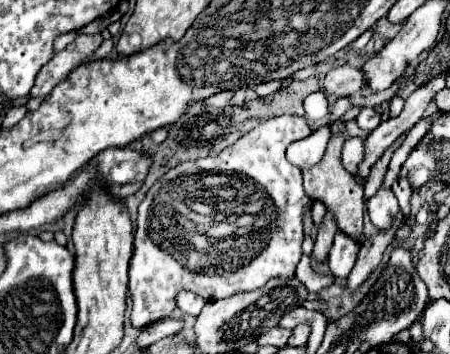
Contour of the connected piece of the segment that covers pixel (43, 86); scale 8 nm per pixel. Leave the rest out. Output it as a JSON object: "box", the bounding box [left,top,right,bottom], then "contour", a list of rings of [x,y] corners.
{"box":[30,34,103,99],"contour":[[[101,34],[81,35],[73,43],[69,43],[63,51],[55,53],[53,59],[47,65],[43,65],[41,71],[37,73],[37,79],[35,79],[35,85],[30,91],[30,97],[47,99],[51,89],[59,81],[63,81],[75,67],[79,67],[81,61],[85,57],[89,57],[101,45],[103,40]]]}

